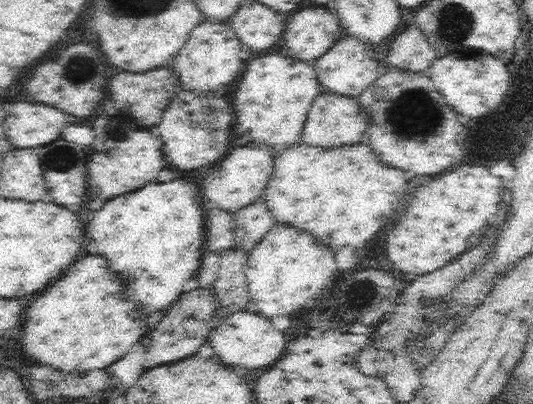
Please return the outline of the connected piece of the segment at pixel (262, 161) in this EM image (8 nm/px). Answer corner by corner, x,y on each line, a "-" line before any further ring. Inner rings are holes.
258,142
256,146
248,144
248,146
232,148
216,162
214,170
204,178
204,184
202,184
204,200
233,212
248,206
250,202
254,202
254,199
258,199
262,192
265,192
264,188
268,187
268,178
272,174
270,162
274,162
274,158
276,158
274,148
264,142

